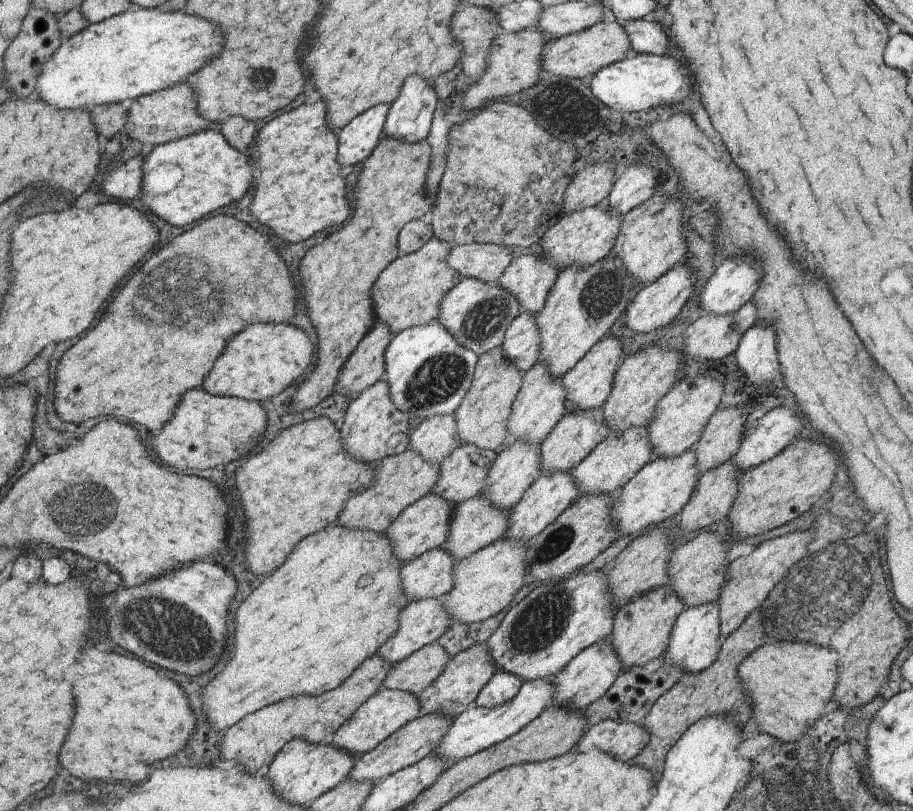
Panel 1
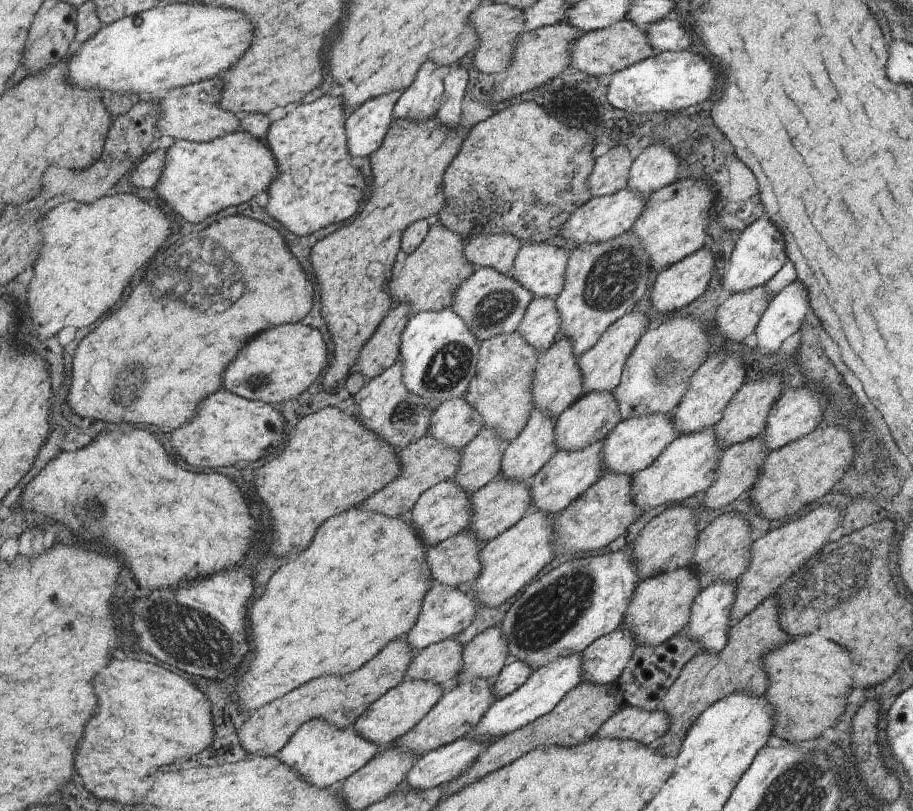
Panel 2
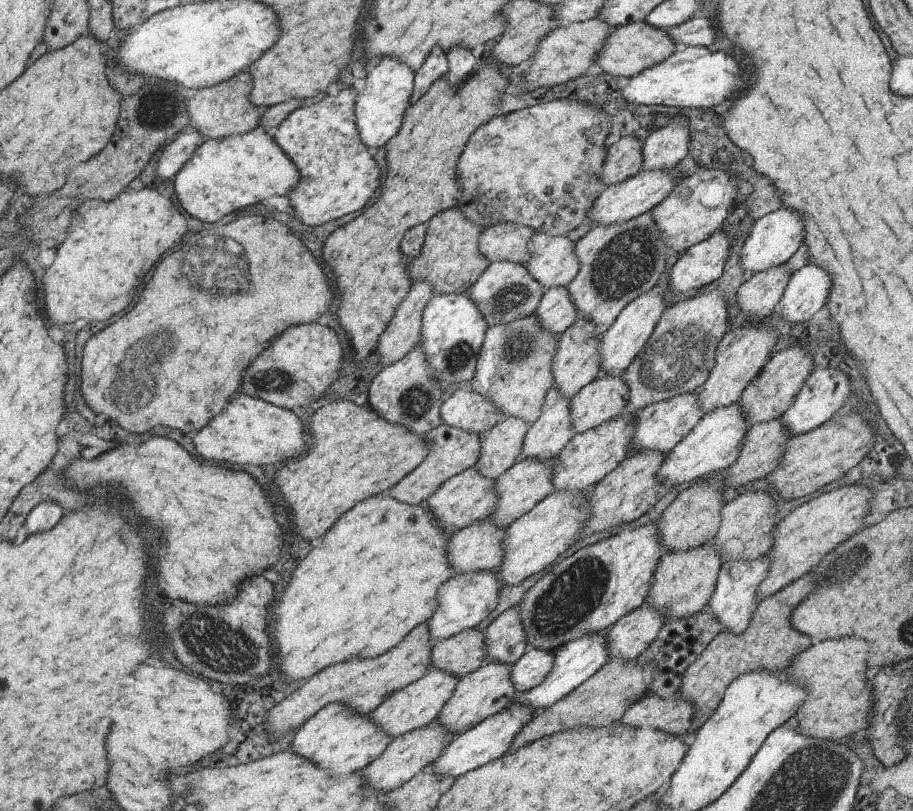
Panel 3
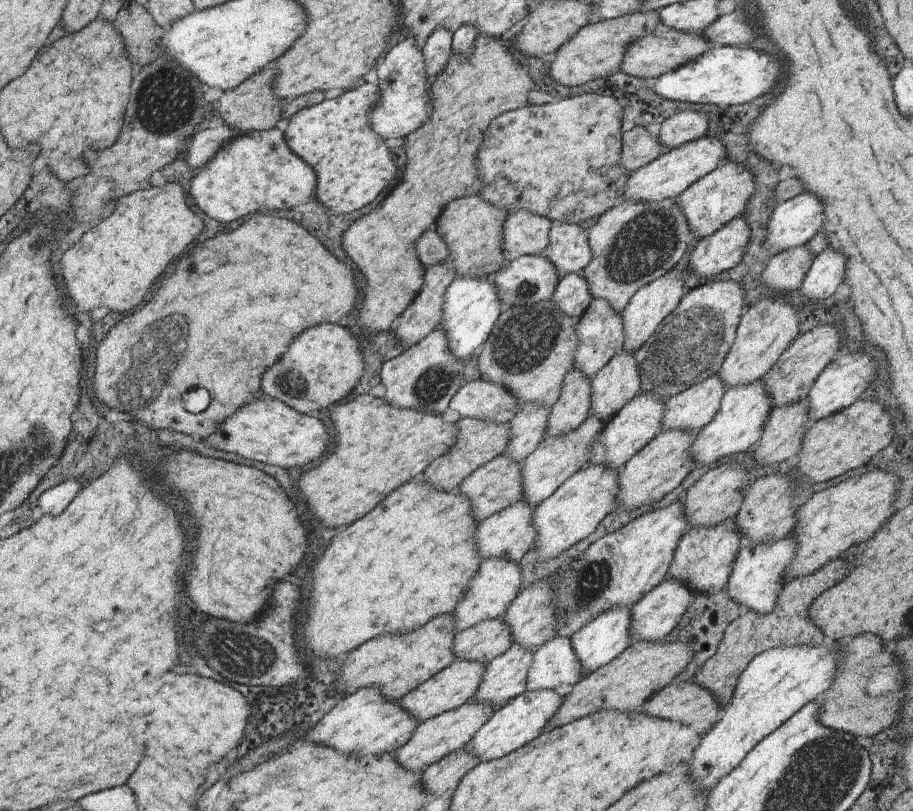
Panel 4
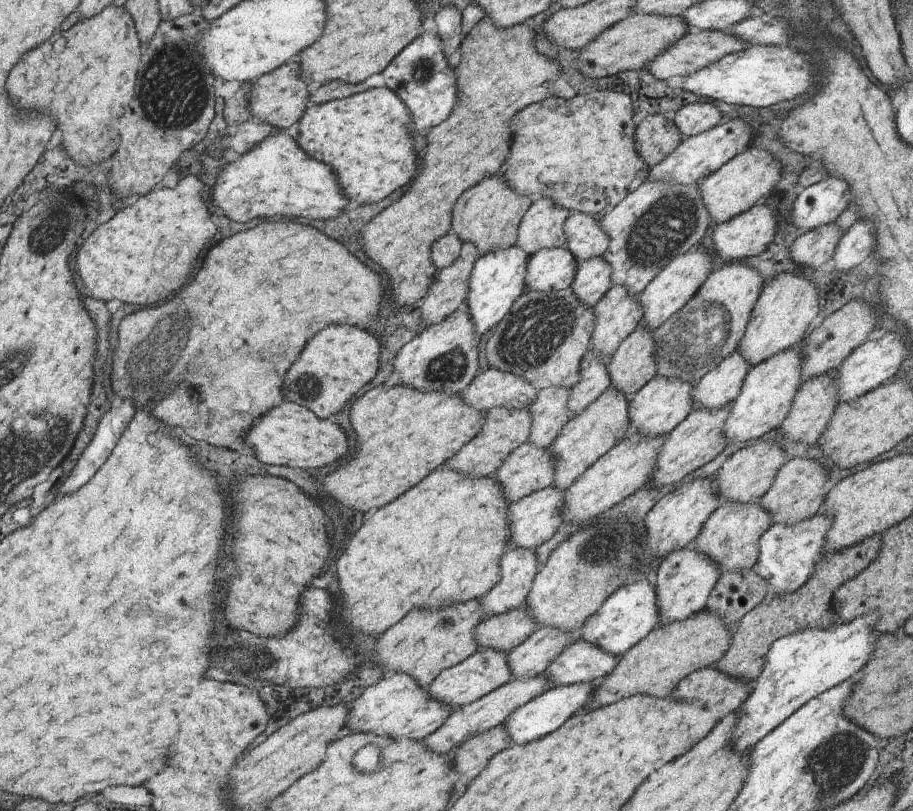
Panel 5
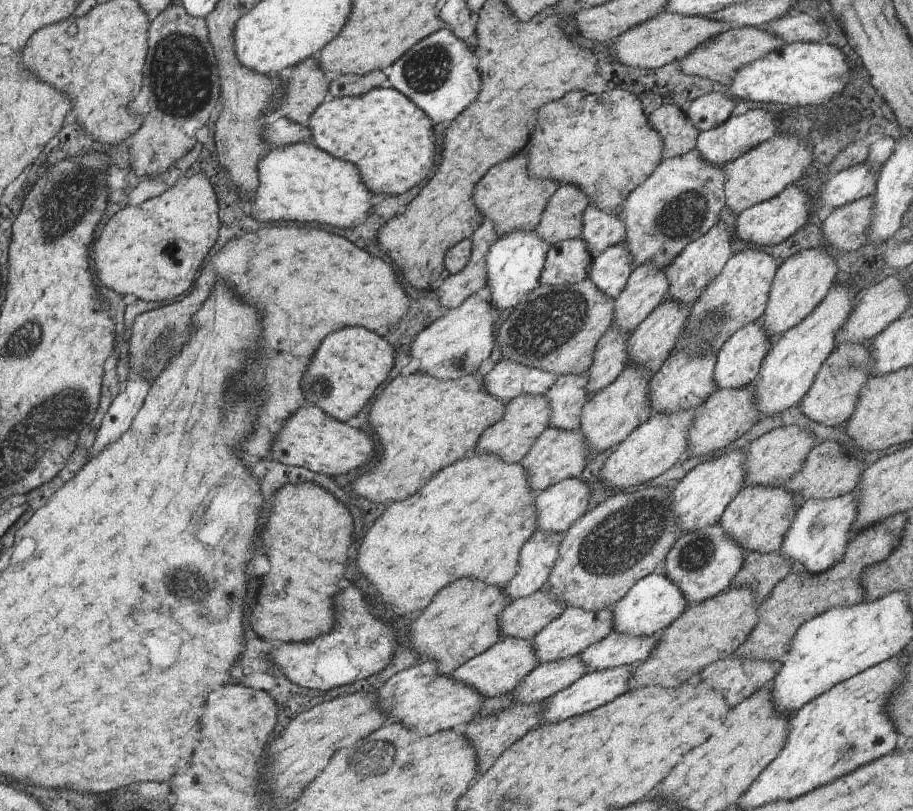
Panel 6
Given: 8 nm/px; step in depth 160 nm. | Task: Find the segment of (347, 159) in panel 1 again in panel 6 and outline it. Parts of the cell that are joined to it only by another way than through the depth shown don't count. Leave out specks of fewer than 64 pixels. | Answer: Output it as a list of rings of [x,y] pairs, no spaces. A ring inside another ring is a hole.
[[[450,28],[440,29],[416,43],[406,55],[401,56],[387,70],[392,87],[399,89],[431,120],[450,122],[479,98],[482,91],[482,73],[475,48],[470,48]]]

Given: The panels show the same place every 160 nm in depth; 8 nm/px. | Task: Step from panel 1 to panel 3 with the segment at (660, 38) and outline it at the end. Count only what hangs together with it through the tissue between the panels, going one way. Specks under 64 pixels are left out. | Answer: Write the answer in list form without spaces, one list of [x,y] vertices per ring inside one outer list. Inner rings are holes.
[[[690,17],[685,23],[668,29],[666,33],[680,48],[707,47],[716,42],[716,28],[712,24],[712,18]]]

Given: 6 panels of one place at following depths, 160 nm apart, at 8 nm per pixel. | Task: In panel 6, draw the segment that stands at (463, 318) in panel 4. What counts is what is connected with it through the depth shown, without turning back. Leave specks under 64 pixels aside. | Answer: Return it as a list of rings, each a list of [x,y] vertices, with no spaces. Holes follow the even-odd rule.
[[[520,229],[499,237],[487,252],[487,286],[491,288],[492,302],[498,309],[503,311],[516,306],[523,296],[539,286],[545,258],[551,246],[535,230]]]

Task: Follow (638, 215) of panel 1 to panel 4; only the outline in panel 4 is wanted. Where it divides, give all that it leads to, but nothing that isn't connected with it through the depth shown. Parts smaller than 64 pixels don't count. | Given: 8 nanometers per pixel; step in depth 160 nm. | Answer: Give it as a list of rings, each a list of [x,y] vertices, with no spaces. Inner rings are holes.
[[[726,160],[712,172],[706,174],[692,183],[684,192],[681,192],[674,200],[682,207],[682,213],[689,222],[693,237],[704,237],[714,234],[734,217],[742,216],[749,208],[750,196],[754,192],[754,175],[742,163]]]

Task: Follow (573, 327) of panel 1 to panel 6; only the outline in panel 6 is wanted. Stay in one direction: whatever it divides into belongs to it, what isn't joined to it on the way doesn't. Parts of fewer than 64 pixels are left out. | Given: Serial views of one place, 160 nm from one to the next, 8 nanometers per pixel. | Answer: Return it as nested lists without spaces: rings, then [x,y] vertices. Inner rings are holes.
[[[696,148],[686,154],[663,159],[656,170],[626,197],[624,209],[618,215],[624,221],[627,230],[622,245],[633,256],[636,266],[650,261],[659,269],[665,269],[687,244],[699,236],[704,236],[719,221],[719,214],[724,206],[727,206],[724,166],[704,160]]]

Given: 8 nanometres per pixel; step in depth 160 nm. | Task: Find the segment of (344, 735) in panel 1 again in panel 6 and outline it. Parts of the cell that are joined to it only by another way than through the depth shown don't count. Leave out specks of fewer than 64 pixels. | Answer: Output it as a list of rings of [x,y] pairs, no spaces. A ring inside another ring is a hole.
[[[507,636],[487,651],[459,666],[450,676],[474,687],[485,698],[502,697],[512,694],[538,665],[539,660],[531,641]]]

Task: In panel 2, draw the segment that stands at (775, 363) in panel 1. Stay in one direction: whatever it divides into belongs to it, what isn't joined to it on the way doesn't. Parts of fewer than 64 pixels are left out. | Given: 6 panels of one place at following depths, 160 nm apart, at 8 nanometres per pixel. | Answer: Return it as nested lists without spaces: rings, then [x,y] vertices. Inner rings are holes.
[[[796,279],[785,286],[771,301],[756,325],[754,349],[766,354],[776,352],[782,342],[800,331],[808,314],[808,290]]]

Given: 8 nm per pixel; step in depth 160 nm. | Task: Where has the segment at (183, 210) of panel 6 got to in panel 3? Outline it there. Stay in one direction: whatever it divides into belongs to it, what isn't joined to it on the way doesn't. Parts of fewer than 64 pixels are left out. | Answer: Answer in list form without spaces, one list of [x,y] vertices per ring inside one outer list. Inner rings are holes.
[[[160,186],[140,191],[126,190],[111,201],[85,199],[75,203],[72,209],[74,218],[67,229],[67,238],[59,244],[58,256],[43,278],[45,312],[50,322],[76,322],[80,318],[104,322],[126,310],[128,302],[132,302],[138,292],[138,268],[142,284],[144,274],[148,274],[148,270],[160,260],[160,254],[174,248],[188,230],[186,218],[174,206],[172,198],[160,194]]]

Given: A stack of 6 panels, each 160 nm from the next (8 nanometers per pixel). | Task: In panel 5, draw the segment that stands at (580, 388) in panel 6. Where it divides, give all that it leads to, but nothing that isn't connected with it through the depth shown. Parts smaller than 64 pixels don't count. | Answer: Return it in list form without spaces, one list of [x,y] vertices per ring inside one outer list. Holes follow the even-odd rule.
[[[555,387],[542,389],[530,405],[533,421],[529,440],[548,448],[561,433],[573,413],[568,406],[570,388]]]

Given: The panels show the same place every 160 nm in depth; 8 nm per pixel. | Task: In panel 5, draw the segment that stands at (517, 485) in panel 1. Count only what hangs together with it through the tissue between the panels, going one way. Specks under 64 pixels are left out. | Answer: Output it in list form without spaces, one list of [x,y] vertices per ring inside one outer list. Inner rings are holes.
[[[591,347],[584,353],[579,366],[580,380],[570,388],[568,406],[573,414],[580,414],[611,386],[607,369],[610,358]]]

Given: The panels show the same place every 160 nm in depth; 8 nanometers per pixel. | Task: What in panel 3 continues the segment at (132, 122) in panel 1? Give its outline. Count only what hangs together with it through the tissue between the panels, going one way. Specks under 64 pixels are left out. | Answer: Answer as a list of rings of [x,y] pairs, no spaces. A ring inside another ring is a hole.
[[[246,70],[216,86],[198,89],[198,92],[187,100],[187,111],[193,116],[193,129],[200,131],[203,138],[208,140],[244,134],[260,126],[263,108],[251,103],[250,96],[253,88],[253,76],[250,70]]]

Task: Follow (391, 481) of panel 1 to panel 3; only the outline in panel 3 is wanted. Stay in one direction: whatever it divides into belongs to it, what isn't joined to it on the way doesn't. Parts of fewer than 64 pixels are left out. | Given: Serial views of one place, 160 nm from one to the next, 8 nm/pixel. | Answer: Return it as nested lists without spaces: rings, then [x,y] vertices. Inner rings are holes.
[[[446,424],[436,427],[426,434],[426,442],[431,449],[430,455],[388,493],[395,499],[408,504],[424,504],[448,479],[475,466],[482,454],[483,440],[484,434],[479,435]]]

